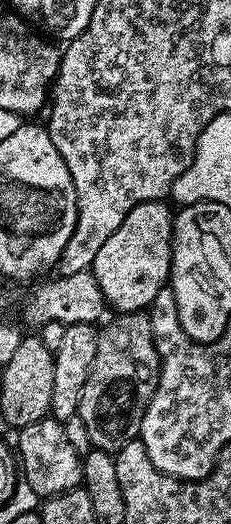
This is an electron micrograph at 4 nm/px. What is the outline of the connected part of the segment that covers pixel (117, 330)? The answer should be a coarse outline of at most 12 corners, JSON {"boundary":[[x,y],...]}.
{"boundary":[[145,311],[98,332],[77,415],[111,454],[130,410],[130,352],[151,352]]}

